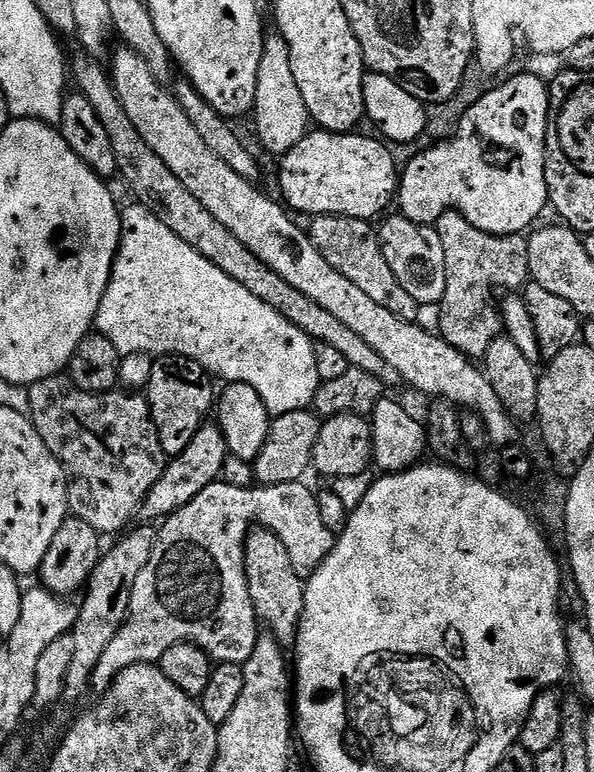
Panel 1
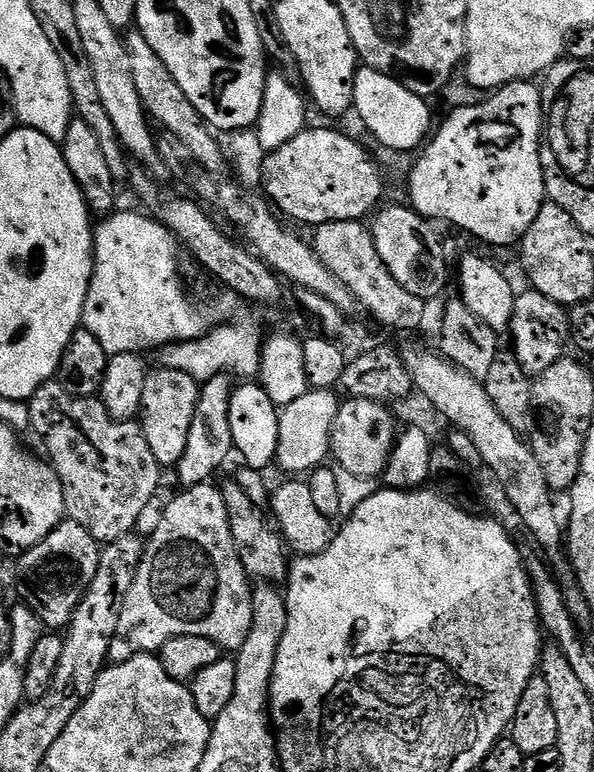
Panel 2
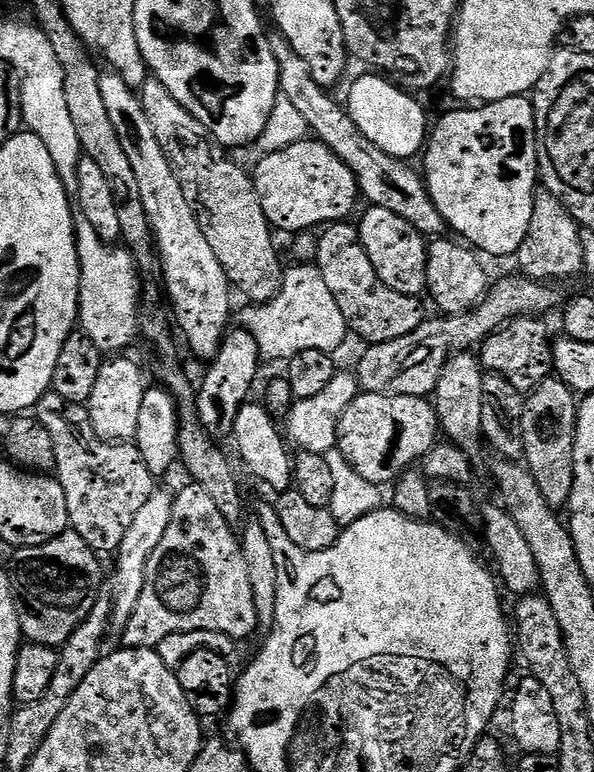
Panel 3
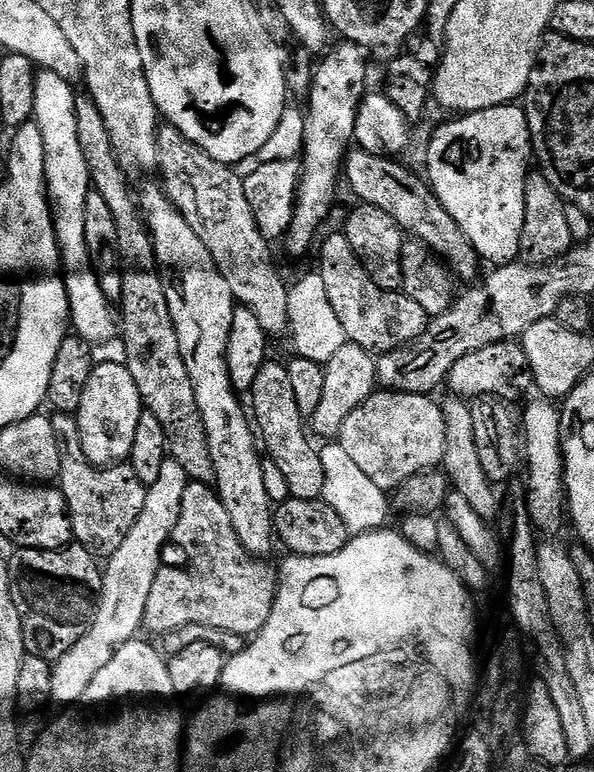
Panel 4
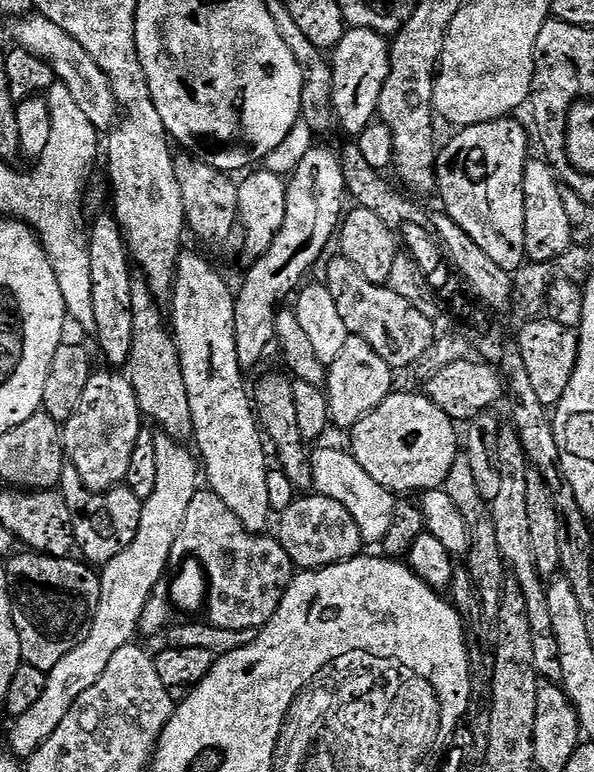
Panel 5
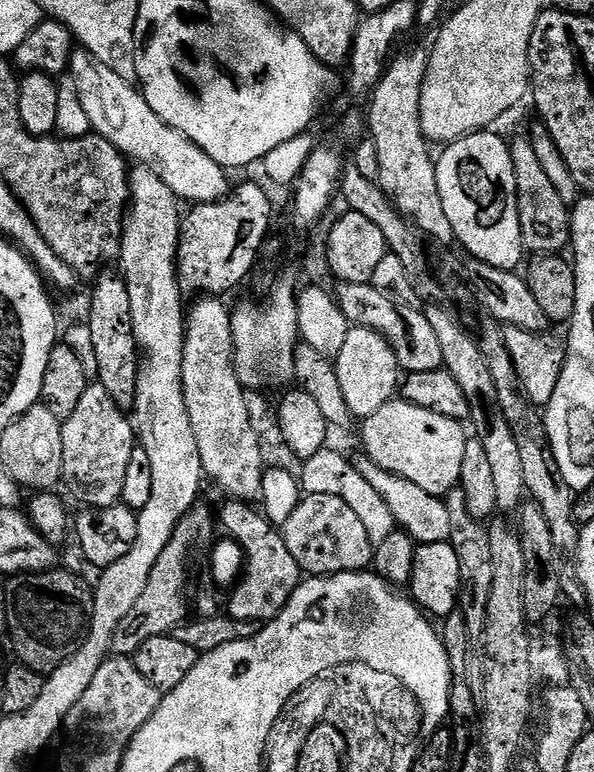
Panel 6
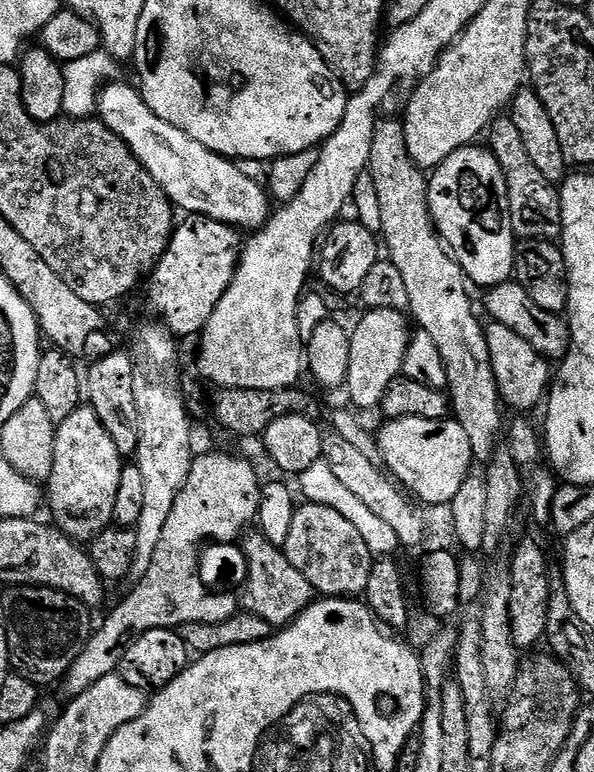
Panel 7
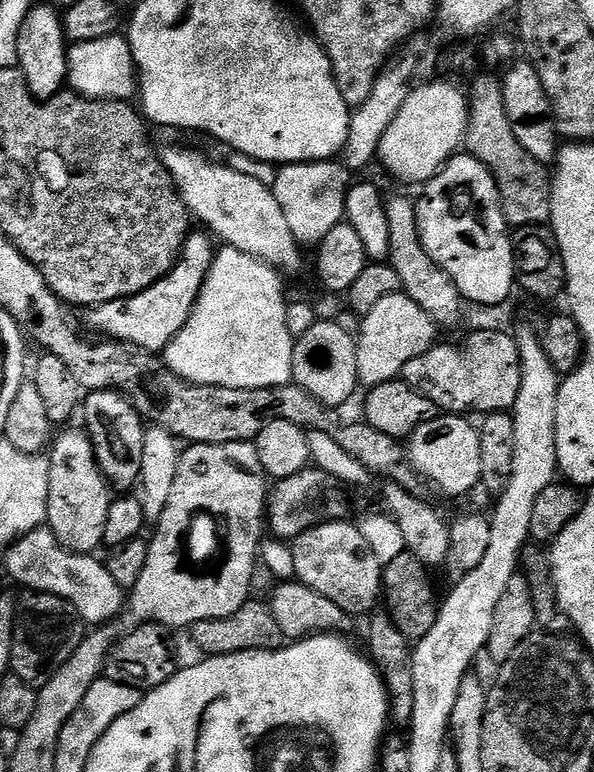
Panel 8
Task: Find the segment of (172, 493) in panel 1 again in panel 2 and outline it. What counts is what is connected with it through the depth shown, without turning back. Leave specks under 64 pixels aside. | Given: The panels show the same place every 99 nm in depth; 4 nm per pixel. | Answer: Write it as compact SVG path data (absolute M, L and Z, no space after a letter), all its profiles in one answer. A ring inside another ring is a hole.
M225 374L210 378L200 390L198 398L198 406L194 410L194 422L190 426L190 439L186 442L186 454L182 454L182 458L176 463L174 475L181 480L184 488L193 488L199 484L207 484L213 479L212 475L223 466L228 460L228 455L233 455L234 449L232 445L230 430L230 400L234 389L234 380L231 375Z

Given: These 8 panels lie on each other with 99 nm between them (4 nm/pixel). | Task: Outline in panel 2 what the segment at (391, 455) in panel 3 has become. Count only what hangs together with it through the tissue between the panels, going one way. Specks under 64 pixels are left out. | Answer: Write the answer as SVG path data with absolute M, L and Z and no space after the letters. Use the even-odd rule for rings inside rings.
M345 399L338 410L338 418L334 418L332 431L331 459L342 470L350 470L350 474L358 474L362 478L383 477L384 468L391 458L392 448L398 437L396 420L392 417L393 409L386 404L373 400Z

